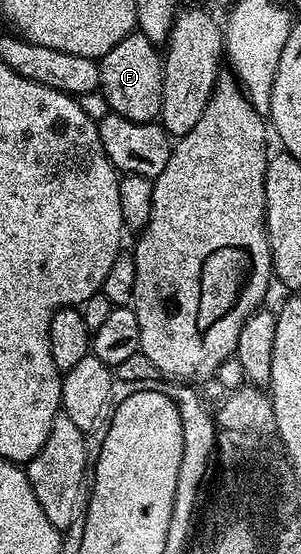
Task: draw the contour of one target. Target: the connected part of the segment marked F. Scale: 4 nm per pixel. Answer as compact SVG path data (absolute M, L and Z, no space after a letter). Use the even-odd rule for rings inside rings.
M133 30L114 50L110 50L101 56L100 65L100 87L99 91L108 103L109 109L116 112L122 118L128 118L130 122L142 122L143 124L153 123L160 115L162 106L162 82L164 81L164 61L157 45L152 44L148 38L138 30Z

